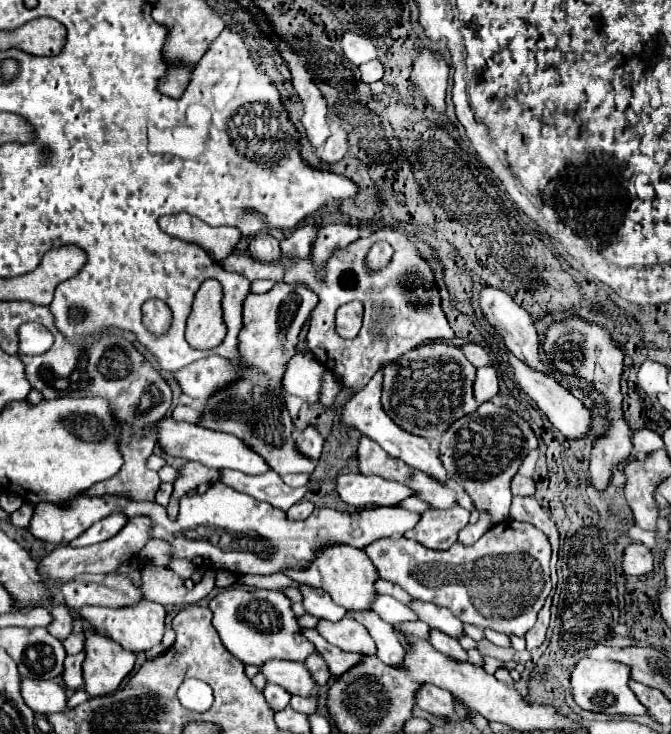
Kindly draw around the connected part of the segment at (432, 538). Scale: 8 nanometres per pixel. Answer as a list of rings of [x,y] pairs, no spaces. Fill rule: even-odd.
[[[459,505],[445,511],[429,509],[421,515],[419,523],[413,529],[405,531],[405,537],[415,539],[429,549],[449,549],[457,541],[457,533],[467,525],[467,521],[469,511]],[[411,535],[423,535],[423,539]]]

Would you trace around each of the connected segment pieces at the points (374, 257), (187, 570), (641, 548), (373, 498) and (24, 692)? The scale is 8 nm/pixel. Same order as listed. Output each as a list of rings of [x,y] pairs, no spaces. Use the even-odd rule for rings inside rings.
[[[379,241],[379,243],[375,243],[375,245],[371,247],[371,251],[369,251],[369,255],[367,255],[367,267],[373,269],[373,271],[375,271],[375,269],[381,269],[381,267],[385,267],[385,265],[389,263],[391,255],[393,255],[391,245],[385,243],[385,241]]]
[[[173,559],[173,561],[169,563],[169,569],[171,569],[173,573],[177,573],[179,577],[183,577],[183,579],[189,579],[191,573],[193,573],[193,565],[191,565],[189,559]]]
[[[633,543],[623,551],[623,573],[625,575],[647,575],[653,571],[653,553],[641,543]]]
[[[337,475],[333,481],[337,485],[339,497],[355,507],[365,503],[377,505],[395,505],[401,499],[411,497],[409,487],[403,487],[395,481],[385,481],[379,477],[365,477],[365,475]]]
[[[21,679],[21,697],[35,713],[59,713],[67,709],[67,693],[61,683],[43,679]]]

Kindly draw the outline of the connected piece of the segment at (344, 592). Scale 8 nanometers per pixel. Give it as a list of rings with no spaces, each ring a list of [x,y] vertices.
[[[343,543],[319,547],[315,551],[315,559],[307,567],[303,567],[303,569],[281,569],[281,573],[287,575],[291,581],[307,583],[307,585],[325,589],[337,605],[341,605],[345,609],[353,609],[353,611],[369,609],[373,597],[377,595],[377,591],[373,587],[373,581],[379,577],[375,567],[371,567],[371,561],[367,559],[367,555],[363,555],[363,551],[359,551],[355,547],[347,547]]]

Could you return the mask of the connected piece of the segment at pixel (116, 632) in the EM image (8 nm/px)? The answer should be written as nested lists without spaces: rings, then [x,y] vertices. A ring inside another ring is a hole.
[[[143,599],[143,603],[135,607],[123,607],[123,609],[111,609],[111,607],[83,607],[79,615],[97,631],[107,633],[113,641],[123,645],[127,651],[143,651],[147,653],[151,647],[161,643],[163,631],[165,631],[165,609],[159,603],[151,603]]]

